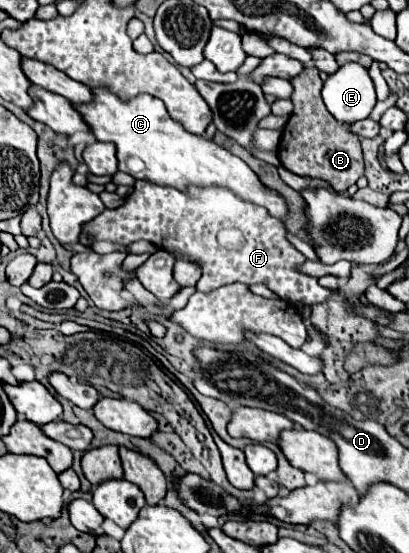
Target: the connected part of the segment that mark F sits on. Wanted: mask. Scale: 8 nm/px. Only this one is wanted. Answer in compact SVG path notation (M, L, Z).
M135 181L135 191L125 199L125 205L119 209L105 209L97 219L85 225L85 229L91 237L91 243L95 241L111 241L111 243L121 243L121 245L131 245L133 241L149 241L159 249L165 249L169 253L177 255L187 255L191 259L201 261L203 267L203 281L197 283L197 289L207 293L217 287L229 285L229 283L263 283L267 285L279 299L287 303L305 303L305 305L315 305L323 303L325 299L337 295L331 293L329 289L321 287L315 277L303 275L295 271L295 265L303 263L305 257L291 247L287 241L285 225L281 219L271 217L263 207L257 207L255 203L239 199L233 191L225 187L187 187L187 191L179 191L175 187L163 187L163 185L153 185L149 181Z

